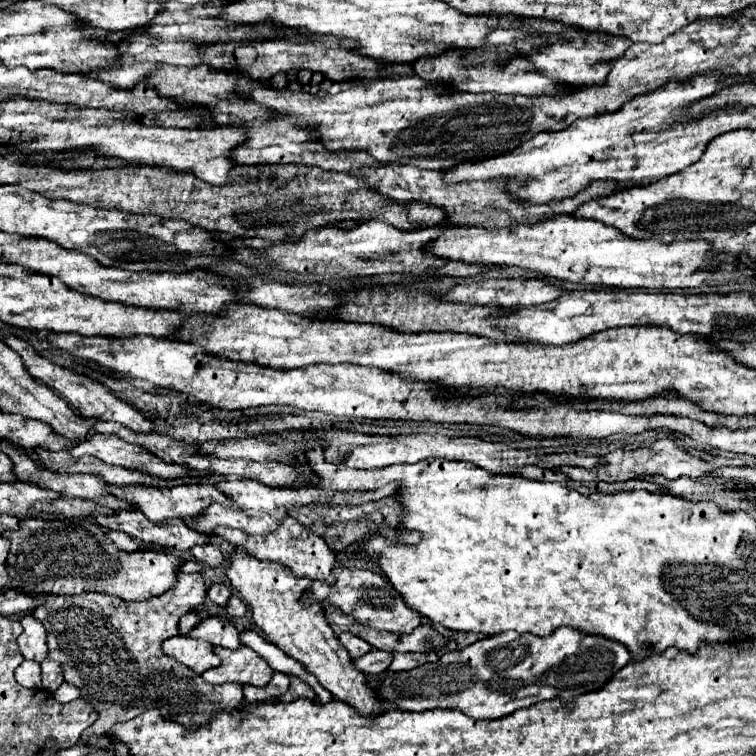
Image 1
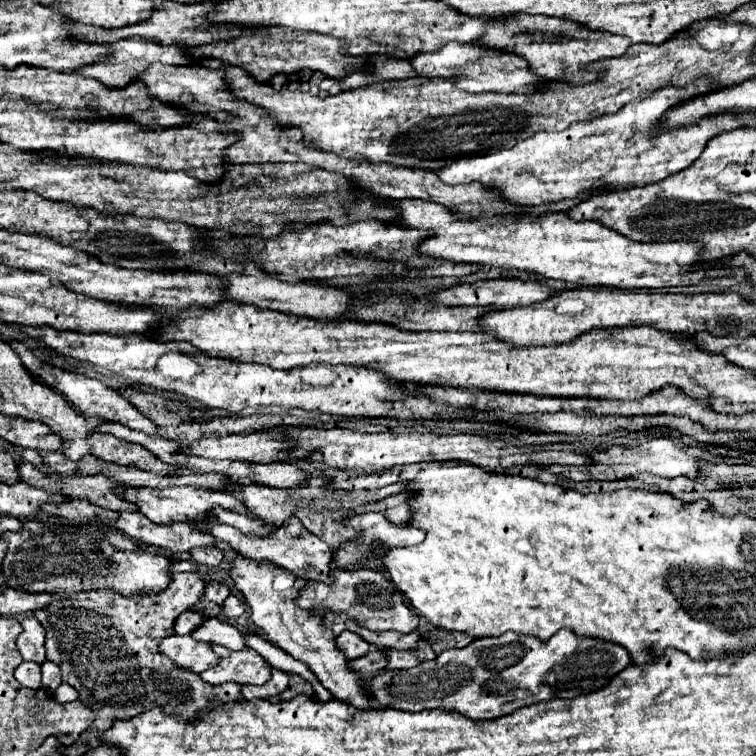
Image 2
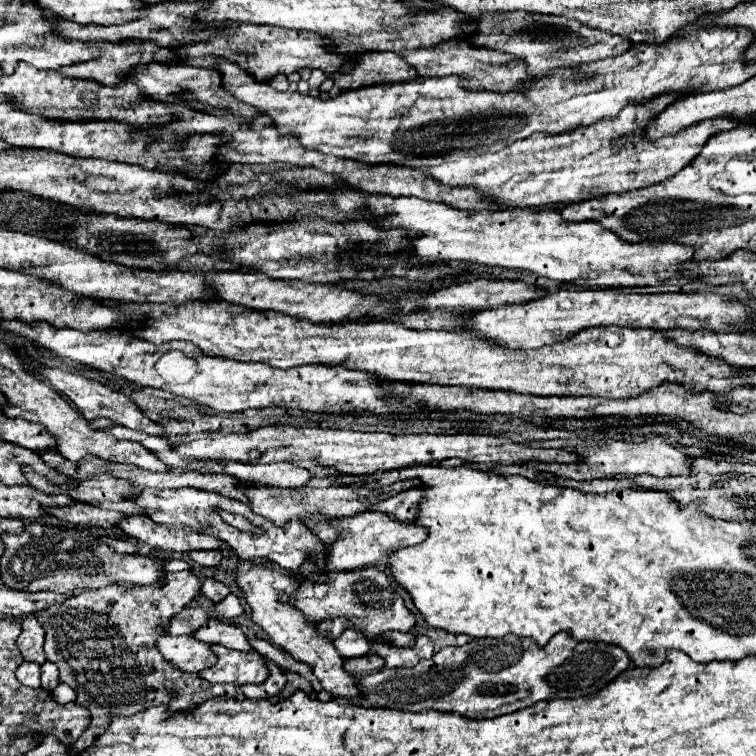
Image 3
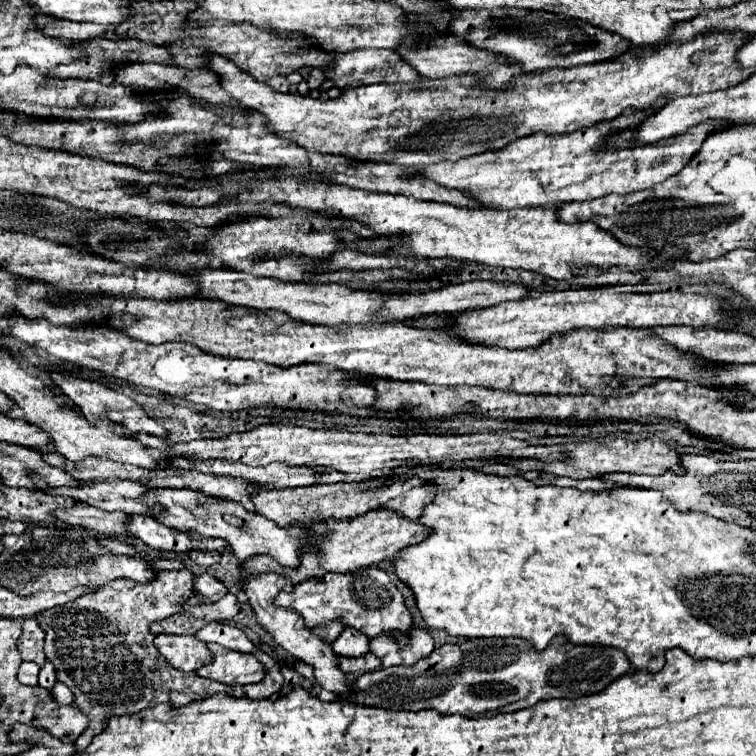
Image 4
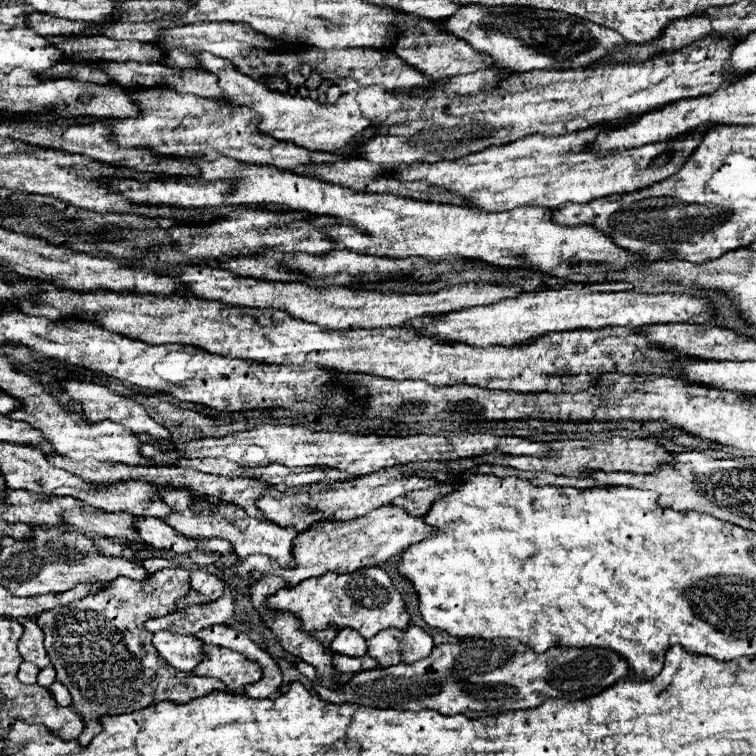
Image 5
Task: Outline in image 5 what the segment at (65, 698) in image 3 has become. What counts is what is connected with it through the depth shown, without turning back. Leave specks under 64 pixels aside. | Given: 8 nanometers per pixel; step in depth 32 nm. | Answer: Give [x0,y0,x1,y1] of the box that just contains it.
[50,680,70,706]

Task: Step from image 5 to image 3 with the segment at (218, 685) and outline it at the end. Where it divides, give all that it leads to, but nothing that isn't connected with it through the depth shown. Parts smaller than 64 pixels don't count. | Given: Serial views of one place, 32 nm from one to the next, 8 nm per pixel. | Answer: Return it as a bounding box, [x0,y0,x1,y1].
[36,570,236,752]

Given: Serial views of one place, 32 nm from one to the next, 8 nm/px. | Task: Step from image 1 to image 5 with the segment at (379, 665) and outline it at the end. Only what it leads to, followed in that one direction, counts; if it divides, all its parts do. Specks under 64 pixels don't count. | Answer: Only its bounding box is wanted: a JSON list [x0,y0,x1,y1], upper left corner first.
[332,654,376,674]

